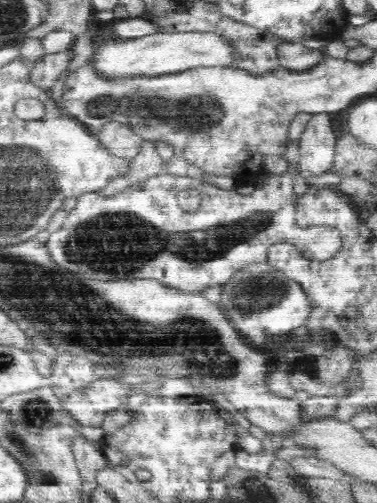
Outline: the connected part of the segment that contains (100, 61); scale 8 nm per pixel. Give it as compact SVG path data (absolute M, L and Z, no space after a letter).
M209 32L149 34L141 38L107 40L94 46L93 65L103 79L162 76L198 67L232 68L239 62L233 45L225 38Z

